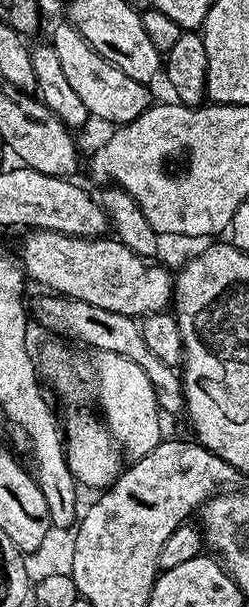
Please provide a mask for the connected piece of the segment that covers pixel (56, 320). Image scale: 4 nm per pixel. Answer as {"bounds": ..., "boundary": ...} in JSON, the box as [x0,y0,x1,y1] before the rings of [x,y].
{"bounds":[31,294,185,413],"boundary":[[[41,294],[31,300],[31,316],[37,320],[49,332],[57,336],[70,336],[89,348],[97,348],[98,353],[110,352],[111,354],[123,354],[123,358],[131,358],[151,378],[151,386],[155,390],[157,404],[162,413],[185,412],[185,385],[181,383],[181,372],[177,368],[167,366],[167,362],[161,361],[155,353],[143,342],[141,325],[134,317],[127,314],[115,314],[115,310],[102,310],[99,306],[91,306],[91,302],[79,302],[70,296],[60,294]]]}

